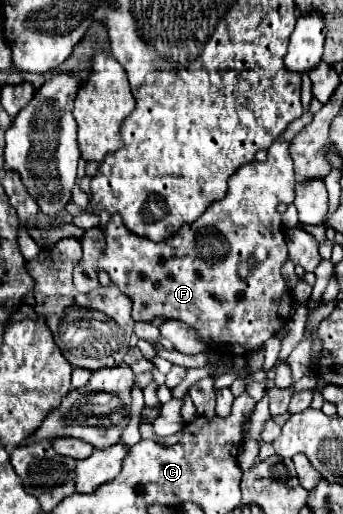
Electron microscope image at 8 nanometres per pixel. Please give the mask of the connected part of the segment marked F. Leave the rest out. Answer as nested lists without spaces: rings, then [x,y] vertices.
[[[279,139],[269,147],[265,163],[239,167],[229,179],[227,195],[163,243],[127,233],[119,215],[113,215],[105,229],[85,231],[83,257],[73,269],[73,283],[85,293],[91,283],[95,287],[97,271],[103,269],[133,301],[135,321],[153,321],[159,315],[179,319],[193,327],[211,351],[223,357],[243,357],[277,335],[293,311],[293,299],[281,277],[281,265],[289,253],[277,213],[279,203],[293,199],[295,175],[289,143]]]

